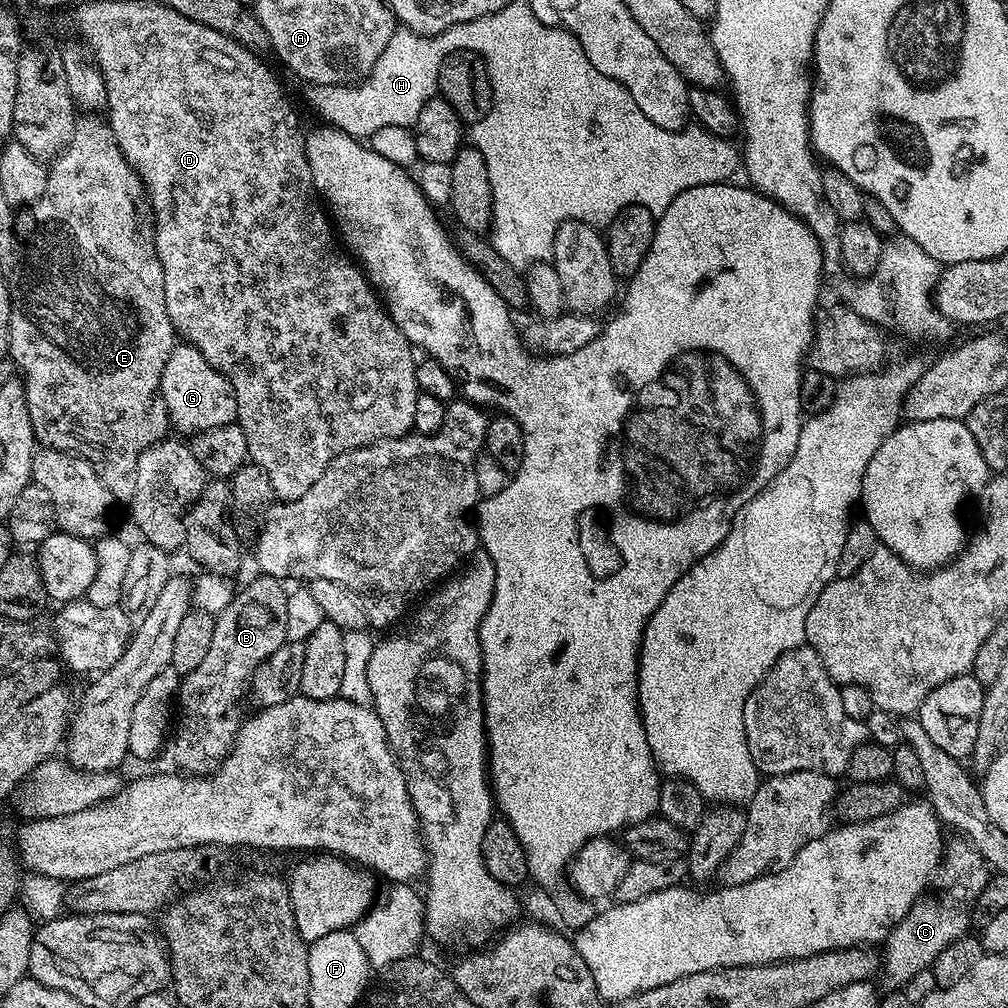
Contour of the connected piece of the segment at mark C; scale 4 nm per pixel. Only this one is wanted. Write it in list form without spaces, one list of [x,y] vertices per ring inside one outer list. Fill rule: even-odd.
[[[963,838],[952,839],[945,843],[944,855],[940,858],[940,867],[937,868],[934,877],[936,904],[932,904],[931,895],[921,896],[916,901],[916,905],[906,914],[906,918],[902,918],[902,922],[894,925],[892,931],[888,933],[883,941],[882,977],[884,976],[885,989],[903,989],[904,985],[910,982],[910,978],[914,978],[914,974],[931,968],[934,958],[938,958],[938,954],[942,954],[942,950],[946,950],[946,946],[950,946],[950,942],[969,935],[970,929],[973,927],[972,911],[974,910],[974,902],[978,902],[978,894],[982,894],[982,889],[986,887],[990,869],[987,862],[982,858],[982,854],[978,854],[978,850],[967,840]]]

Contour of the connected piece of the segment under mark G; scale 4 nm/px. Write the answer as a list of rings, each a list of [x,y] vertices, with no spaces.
[[[177,343],[172,349],[170,358],[162,370],[160,393],[168,407],[168,419],[171,427],[180,432],[195,434],[214,430],[218,426],[237,423],[236,399],[230,382],[192,344]]]

